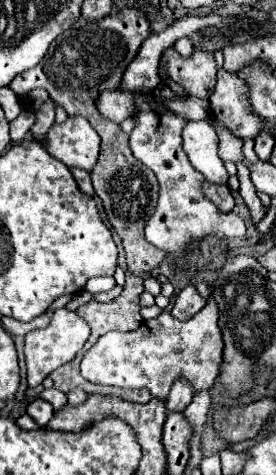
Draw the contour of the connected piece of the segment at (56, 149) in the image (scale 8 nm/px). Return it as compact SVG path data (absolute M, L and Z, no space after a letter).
M70 116L66 122L54 124L48 130L48 154L52 154L68 168L82 168L90 172L98 160L98 150L100 150L100 136L82 116Z

